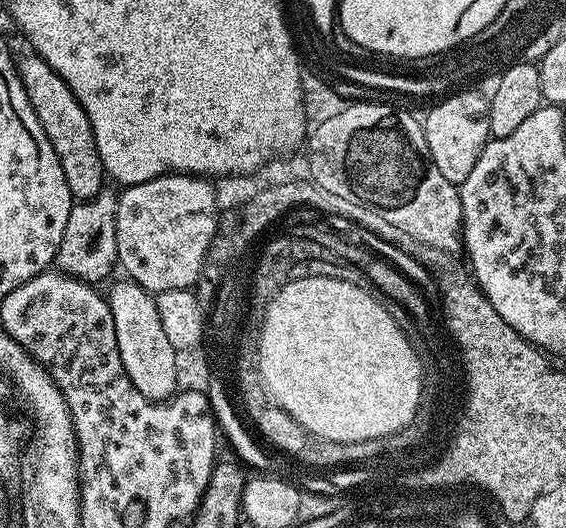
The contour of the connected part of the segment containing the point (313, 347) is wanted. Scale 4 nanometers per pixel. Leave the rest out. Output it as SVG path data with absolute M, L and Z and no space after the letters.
M343 276L298 278L281 289L279 296L271 300L263 315L262 338L258 342L258 372L261 382L269 391L269 397L278 402L295 420L317 437L339 442L369 441L376 438L390 438L413 424L420 409L423 379L421 380L421 362L413 351L414 343L401 330L397 321L391 316L389 306L384 301L372 298L361 286L348 282Z

